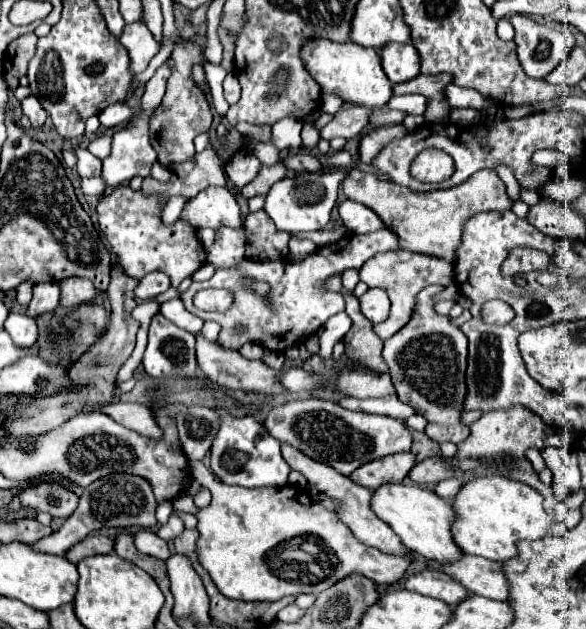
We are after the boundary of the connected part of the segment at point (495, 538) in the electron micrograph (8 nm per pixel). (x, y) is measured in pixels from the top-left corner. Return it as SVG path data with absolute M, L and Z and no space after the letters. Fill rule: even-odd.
M498 474L476 478L468 482L454 498L454 510L460 518L452 528L456 544L464 554L498 562L510 560L518 554L518 540L538 540L550 532L554 518L544 510L542 502L544 496L524 482L516 482Z

